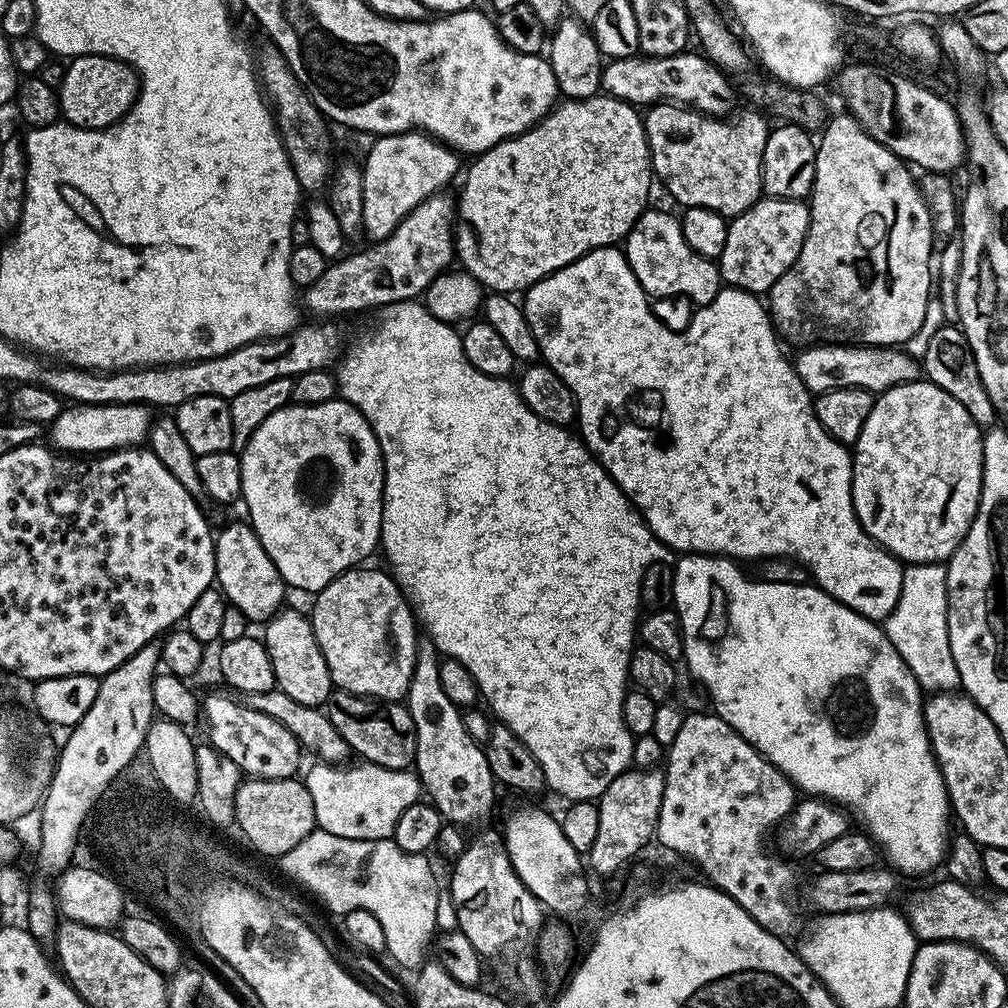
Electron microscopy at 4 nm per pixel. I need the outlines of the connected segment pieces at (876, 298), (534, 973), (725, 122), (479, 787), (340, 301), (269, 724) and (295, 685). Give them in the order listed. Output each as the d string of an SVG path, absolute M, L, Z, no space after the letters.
M851 114L844 116L833 115L824 125L818 136L816 146L816 173L814 174L814 186L810 197L810 222L806 230L806 238L802 242L802 250L796 261L774 282L770 293L770 315L781 337L789 336L797 340L797 345L808 346L813 342L851 342L856 346L875 346L878 348L890 348L904 346L922 326L922 320L926 315L926 308L930 297L934 292L934 250L932 254L932 215L922 198L917 181L912 180L913 169L900 157L886 146L882 146L868 133L863 126L856 121Z
M480 832L472 841L469 839L451 867L455 927L470 938L474 950L478 950L485 961L493 960L505 972L505 978L518 995L528 1000L538 999L540 972L536 969L537 961L534 956L532 961L531 954L524 951L531 944L533 947L531 936L535 937L545 927L546 909L515 872L501 833Z
M657 102L651 105L643 113L642 119L648 135L655 179L659 183L661 180L665 190L684 208L709 208L721 212L725 218L739 216L762 196L762 154L766 150L770 124L757 112L744 112L737 120L732 120L733 118L710 116L691 106L681 106L675 102Z
M427 638L421 639L416 653L414 674L410 678L406 697L410 718L414 718L414 730L418 734L414 771L420 778L420 787L426 793L427 799L436 805L441 817L447 823L455 826L476 824L491 814L492 807L496 804L498 785L492 776L490 762L486 762L486 754L482 745L474 742L474 738L470 738L470 734L466 734L461 709L457 708L454 702L450 702L450 698L446 698L446 693L442 691L442 681L438 679L440 661L441 657L438 655L436 647L432 645L432 641Z
M437 194L426 198L398 226L385 240L369 243L369 248L361 252L345 254L333 259L327 270L314 282L314 286L303 289L302 304L313 312L316 318L340 318L343 312L364 312L367 308L383 310L389 304L397 304L403 300L416 300L423 297L424 291L434 282L434 278L449 267L454 260L454 217L456 205L453 197Z
M220 692L203 697L202 716L208 719L207 739L215 748L222 750L226 758L233 760L245 777L290 780L301 771L300 743L294 734L290 734L290 730L286 730L286 726L282 726L282 722L274 722L274 718L246 706L239 699L231 700Z
M281 607L280 611L263 625L262 639L274 666L276 688L290 694L294 702L302 702L302 706L318 708L327 705L334 685L330 670L326 666L326 658L322 658L322 650L314 638L312 621L305 613L303 616L298 609L288 607Z

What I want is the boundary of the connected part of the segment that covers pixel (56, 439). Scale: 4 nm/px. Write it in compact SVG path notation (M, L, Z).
M72 404L50 425L53 449L64 454L103 454L140 446L152 431L154 412L146 404Z

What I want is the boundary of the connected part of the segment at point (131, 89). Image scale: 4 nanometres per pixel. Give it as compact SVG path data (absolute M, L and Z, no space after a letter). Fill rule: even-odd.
M77 56L65 67L58 89L60 114L67 123L80 128L108 128L132 109L139 90L139 76L121 60L112 56Z

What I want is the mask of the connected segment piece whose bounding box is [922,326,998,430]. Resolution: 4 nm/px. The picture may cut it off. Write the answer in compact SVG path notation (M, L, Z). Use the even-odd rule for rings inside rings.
M943 326L930 339L922 358L922 372L929 384L946 390L950 398L958 398L958 402L966 406L966 414L970 414L981 429L987 430L997 423L998 413L990 402L990 394L986 394L986 386L982 386L974 350L970 350L970 342L966 342L966 334L958 326Z

